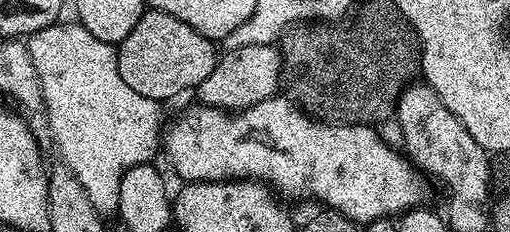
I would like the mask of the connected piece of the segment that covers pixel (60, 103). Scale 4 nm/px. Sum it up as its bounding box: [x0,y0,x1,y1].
[25,20,164,215]

